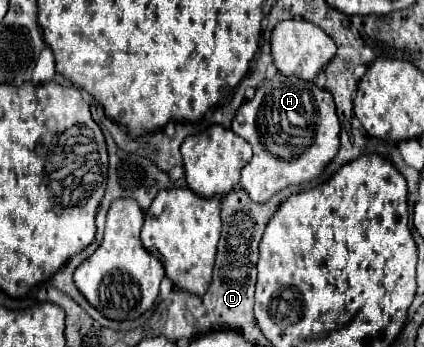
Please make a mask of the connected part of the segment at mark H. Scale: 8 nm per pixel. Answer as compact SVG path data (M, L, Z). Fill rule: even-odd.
M283 73L257 87L253 99L237 109L231 129L253 147L251 161L241 169L241 187L255 203L269 201L287 185L315 179L339 149L339 119L333 97L311 81Z

